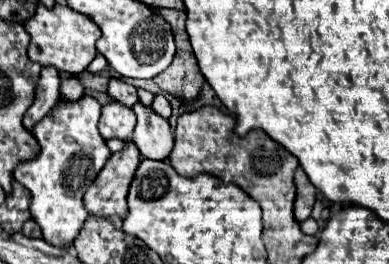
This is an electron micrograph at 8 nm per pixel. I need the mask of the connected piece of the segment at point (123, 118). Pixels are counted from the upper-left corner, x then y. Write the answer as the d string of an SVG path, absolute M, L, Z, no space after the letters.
M111 102L103 106L103 114L99 120L99 132L105 140L109 138L121 138L129 140L135 128L135 114L131 112L129 106Z

